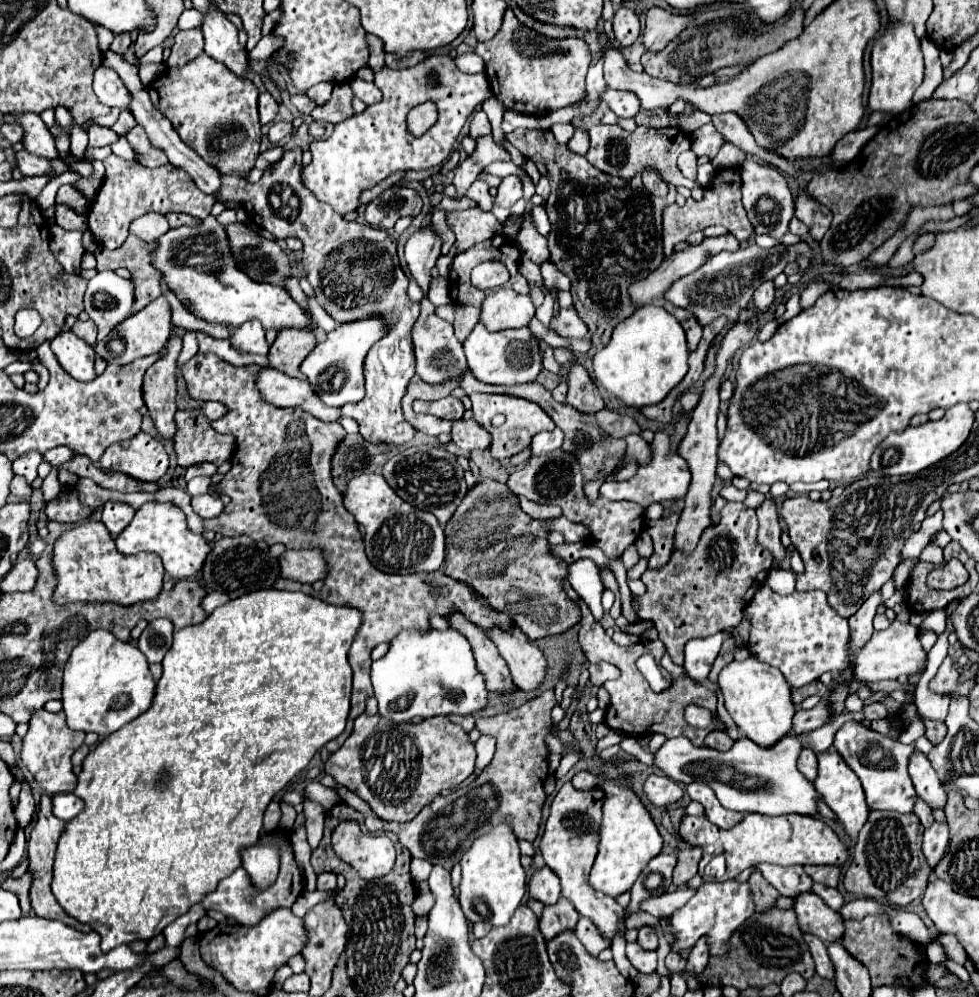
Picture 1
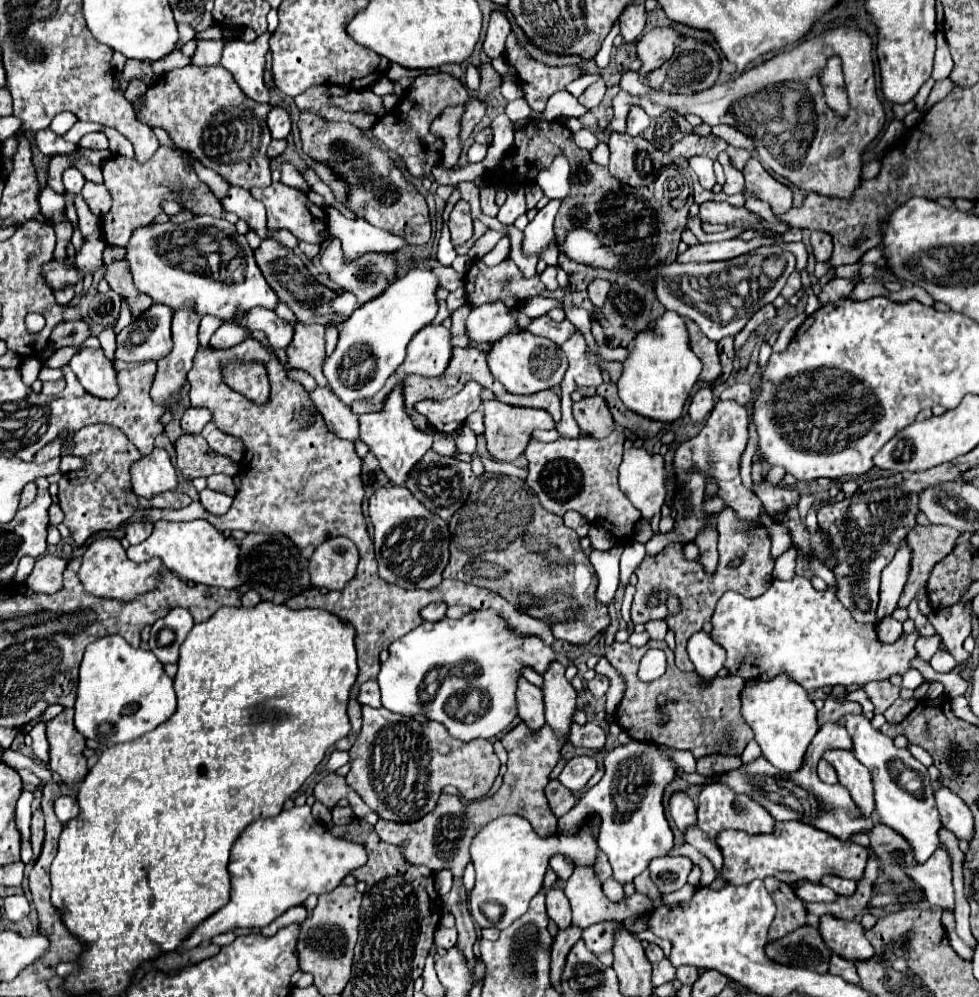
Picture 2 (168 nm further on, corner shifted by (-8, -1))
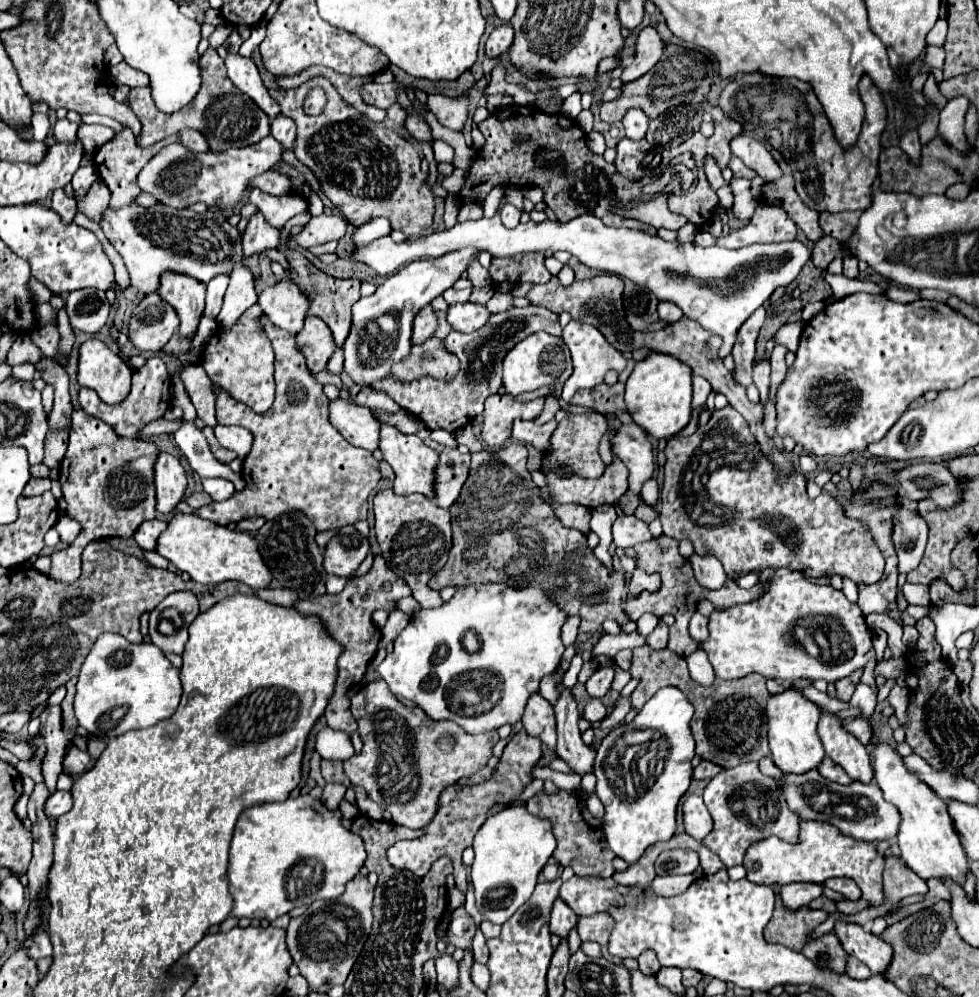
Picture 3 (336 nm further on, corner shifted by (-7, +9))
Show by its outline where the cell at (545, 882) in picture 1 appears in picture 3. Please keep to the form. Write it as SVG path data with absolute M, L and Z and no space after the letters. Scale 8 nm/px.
M558 898L550 916L550 932L566 940L568 932L576 926L576 922L578 922L578 916L572 910L568 910L568 906Z

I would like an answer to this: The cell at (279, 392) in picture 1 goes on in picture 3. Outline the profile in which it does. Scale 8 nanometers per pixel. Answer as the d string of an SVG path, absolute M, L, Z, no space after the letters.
M344 400L330 402L330 422L356 448L378 450L380 424L364 406L350 406Z

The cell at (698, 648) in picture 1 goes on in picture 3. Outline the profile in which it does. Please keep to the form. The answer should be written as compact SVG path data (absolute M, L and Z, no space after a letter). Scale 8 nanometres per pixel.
M696 612L694 616L692 616L692 620L690 620L690 636L698 642L698 644L702 644L706 638L708 638L708 618L706 616L702 616L700 612Z

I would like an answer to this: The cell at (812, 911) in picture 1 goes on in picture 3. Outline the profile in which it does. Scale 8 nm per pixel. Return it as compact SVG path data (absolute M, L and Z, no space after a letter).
M836 922L834 928L836 936L840 938L842 948L850 954L856 956L860 962L864 962L874 976L886 976L886 970L892 962L892 946L884 942L882 938L874 936L872 932L866 932L862 926L852 924L852 922Z

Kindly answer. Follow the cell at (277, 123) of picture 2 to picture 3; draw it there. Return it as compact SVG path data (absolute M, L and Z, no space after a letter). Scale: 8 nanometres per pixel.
M278 116L276 120L272 120L272 136L282 144L284 150L294 150L296 144L296 124L292 124L292 120L288 120L286 116Z

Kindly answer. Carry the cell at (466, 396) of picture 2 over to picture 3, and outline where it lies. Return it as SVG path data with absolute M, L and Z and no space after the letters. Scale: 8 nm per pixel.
M512 306L506 312L492 314L490 320L484 324L484 328L476 330L474 334L450 332L442 340L446 344L444 348L460 360L460 372L456 378L452 378L452 382L432 376L422 376L412 382L400 382L394 380L392 374L388 374L384 380L376 380L370 388L376 392L386 392L402 410L408 410L410 414L420 418L426 424L426 428L430 430L442 428L448 432L456 432L458 428L466 426L474 416L482 414L484 400L492 394L498 394L498 390L502 388L502 360L506 352L512 350L512 346L516 346L520 340L538 330L544 330L552 336L560 336L562 328L558 316L540 306L526 306L526 308Z

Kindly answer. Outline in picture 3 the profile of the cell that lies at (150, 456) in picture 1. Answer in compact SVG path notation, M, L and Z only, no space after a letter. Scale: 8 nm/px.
M162 452L156 460L156 498L158 512L172 516L178 502L182 502L186 492L186 472L178 458Z

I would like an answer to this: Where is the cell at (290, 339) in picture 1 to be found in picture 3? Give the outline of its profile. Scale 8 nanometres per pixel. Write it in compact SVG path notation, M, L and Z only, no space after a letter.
M316 316L306 318L306 324L304 324L302 332L298 334L298 344L306 356L306 364L312 374L322 372L326 368L330 356L336 350L330 328L326 326L324 320L320 320Z

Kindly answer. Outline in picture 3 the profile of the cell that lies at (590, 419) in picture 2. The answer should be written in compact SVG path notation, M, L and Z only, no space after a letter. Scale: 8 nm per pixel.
M598 412L594 414L572 414L564 418L556 432L550 438L550 450L548 456L544 456L544 468L558 472L558 476L582 476L582 478L600 478L604 474L604 462L598 454L598 444L602 434L606 432L608 424L606 418Z

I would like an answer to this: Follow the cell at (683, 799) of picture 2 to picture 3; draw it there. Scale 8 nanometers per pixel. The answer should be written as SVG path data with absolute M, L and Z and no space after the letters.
M686 796L682 808L684 808L684 828L688 836L702 840L712 832L712 816L702 796Z

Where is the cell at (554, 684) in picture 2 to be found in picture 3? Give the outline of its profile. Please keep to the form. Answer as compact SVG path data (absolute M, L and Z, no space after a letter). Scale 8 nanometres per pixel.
M552 674L554 680L560 686L560 700L554 706L556 712L556 722L558 722L558 748L556 754L560 760L564 760L572 772L584 776L592 772L592 764L594 764L594 750L590 746L586 746L580 738L580 730L578 730L578 708L576 708L576 700L572 698L572 692L566 690L562 686L562 678L558 674Z

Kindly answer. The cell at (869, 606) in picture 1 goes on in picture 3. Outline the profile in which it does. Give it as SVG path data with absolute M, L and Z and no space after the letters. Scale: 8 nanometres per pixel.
M902 508L892 516L892 542L900 560L900 572L914 570L924 554L928 526L916 510Z

